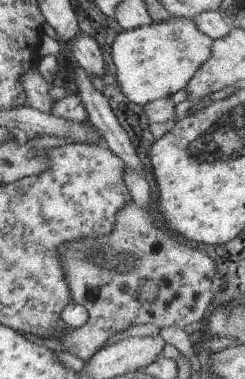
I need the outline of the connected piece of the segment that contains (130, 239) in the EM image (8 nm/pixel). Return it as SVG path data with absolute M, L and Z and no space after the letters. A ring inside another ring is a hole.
M131 201L127 207L123 207L115 215L115 227L109 235L99 237L85 237L81 241L71 241L61 245L59 249L61 267L66 273L67 285L71 290L73 303L82 305L89 314L87 323L81 328L69 327L63 323L63 330L58 330L51 335L51 339L59 341L66 351L71 352L79 359L87 362L97 351L106 345L109 339L109 316L115 313L115 321L125 321L125 305L131 305L137 309L129 309L133 313L131 323L151 323L163 329L164 327L187 327L189 323L195 323L202 319L211 301L211 279L216 276L215 263L204 251L189 247L187 243L181 243L173 235L169 235L168 229L160 223L158 217L149 213L145 208L140 207ZM143 281L157 283L157 299L153 303L140 299L137 289L143 285Z

